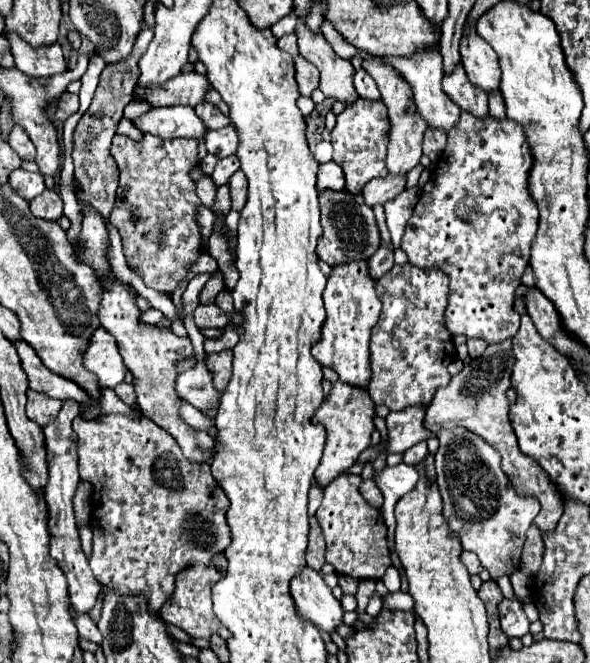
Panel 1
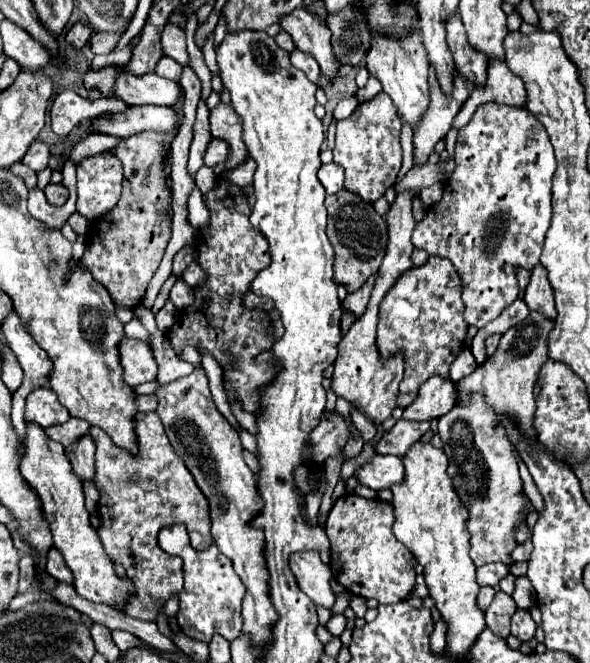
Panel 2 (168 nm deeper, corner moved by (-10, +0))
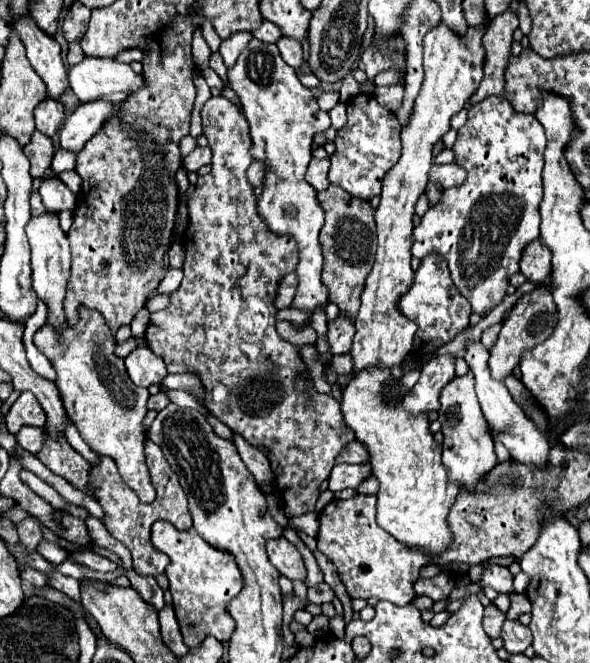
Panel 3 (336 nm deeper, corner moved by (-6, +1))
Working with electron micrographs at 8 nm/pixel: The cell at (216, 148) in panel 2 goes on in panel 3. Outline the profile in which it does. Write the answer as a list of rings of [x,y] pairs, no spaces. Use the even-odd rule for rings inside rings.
[[[196,147],[190,155],[184,157],[184,165],[182,165],[182,167],[184,167],[186,171],[198,171],[202,165],[208,165],[210,159],[212,159],[212,151],[210,151],[210,147],[206,147],[206,149]]]

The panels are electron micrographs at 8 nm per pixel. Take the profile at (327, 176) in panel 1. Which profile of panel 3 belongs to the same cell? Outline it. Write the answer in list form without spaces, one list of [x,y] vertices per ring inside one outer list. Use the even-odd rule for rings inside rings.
[[[312,159],[306,171],[306,181],[316,189],[316,191],[324,191],[330,183],[328,183],[328,167],[330,167],[330,159]]]

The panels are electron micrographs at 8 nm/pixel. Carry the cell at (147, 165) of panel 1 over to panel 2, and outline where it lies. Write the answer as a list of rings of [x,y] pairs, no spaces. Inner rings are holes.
[[[92,132],[92,134],[88,134],[84,140],[80,140],[80,142],[72,148],[70,158],[78,164],[80,158],[94,156],[94,154],[98,154],[100,150],[110,150],[110,148],[114,148],[118,142],[120,142],[120,138],[116,138],[116,136]]]

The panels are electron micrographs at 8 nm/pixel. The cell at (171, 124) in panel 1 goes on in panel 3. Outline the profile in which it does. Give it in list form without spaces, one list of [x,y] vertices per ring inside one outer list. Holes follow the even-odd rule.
[[[92,101],[80,105],[60,129],[60,149],[80,153],[90,137],[98,133],[102,123],[120,111],[120,103],[106,103],[106,101]]]

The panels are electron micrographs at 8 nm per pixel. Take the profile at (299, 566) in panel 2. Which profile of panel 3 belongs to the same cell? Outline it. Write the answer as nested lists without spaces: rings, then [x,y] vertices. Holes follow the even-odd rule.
[[[278,537],[266,543],[266,551],[268,551],[268,559],[270,563],[288,579],[300,579],[306,581],[306,567],[302,561],[302,555],[298,553],[298,549],[286,539],[286,537]]]

